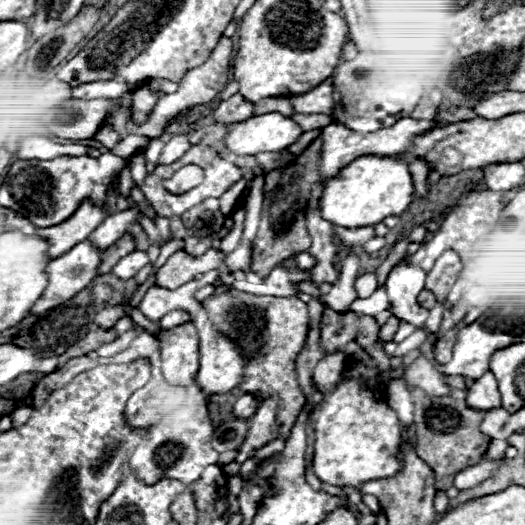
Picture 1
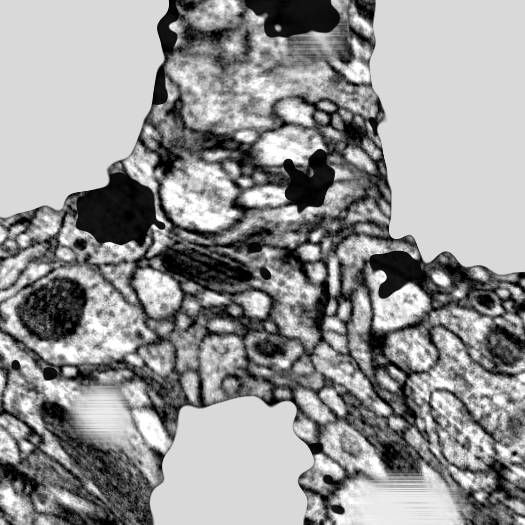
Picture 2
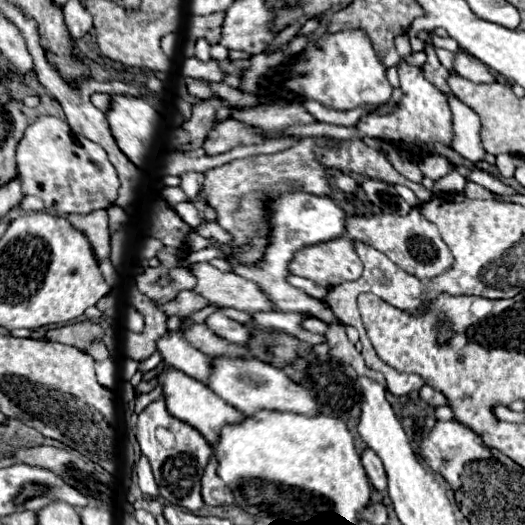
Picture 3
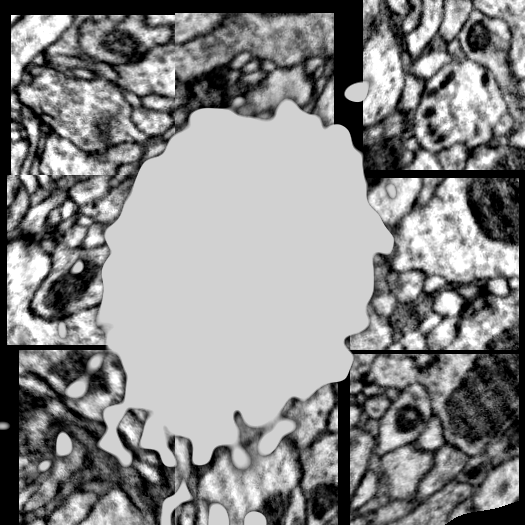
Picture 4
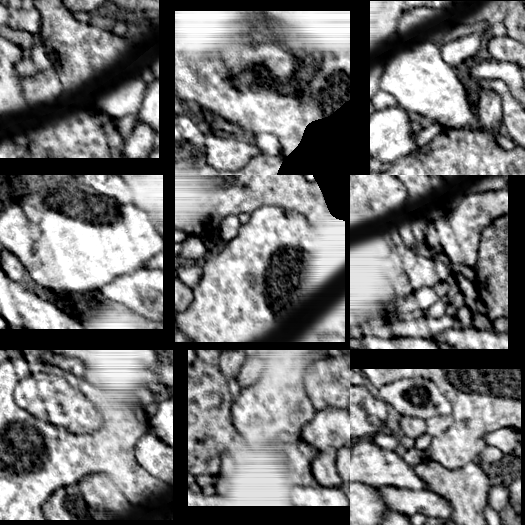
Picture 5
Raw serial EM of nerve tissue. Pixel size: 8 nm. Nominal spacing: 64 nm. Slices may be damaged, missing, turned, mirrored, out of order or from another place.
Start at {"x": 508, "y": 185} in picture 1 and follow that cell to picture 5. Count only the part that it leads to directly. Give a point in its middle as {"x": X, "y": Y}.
{"x": 490, "y": 111}

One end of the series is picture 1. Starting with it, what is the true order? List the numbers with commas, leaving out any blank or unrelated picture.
1, 3, 2, 4, 5

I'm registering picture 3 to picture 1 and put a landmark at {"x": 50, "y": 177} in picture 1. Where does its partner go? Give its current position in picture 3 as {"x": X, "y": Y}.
{"x": 163, "y": 453}

